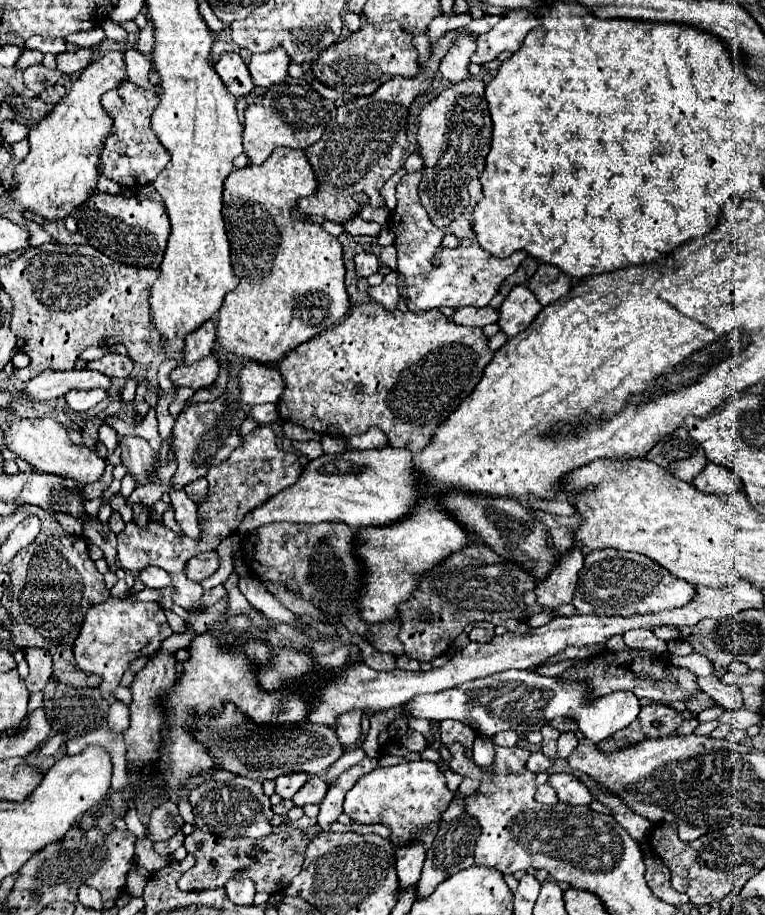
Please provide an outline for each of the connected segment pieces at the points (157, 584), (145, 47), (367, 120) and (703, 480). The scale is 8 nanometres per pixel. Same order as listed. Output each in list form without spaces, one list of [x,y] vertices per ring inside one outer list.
[[[144,568],[140,572],[140,580],[146,588],[164,588],[170,584],[170,576],[166,576],[166,572],[162,572],[160,568]]]
[[[146,26],[140,30],[138,42],[136,42],[136,50],[140,54],[150,54],[154,50],[154,34],[152,34],[152,26]]]
[[[486,14],[484,18],[472,20],[470,26],[460,28],[458,32],[450,32],[450,36],[438,40],[438,44],[432,46],[432,56],[418,76],[410,80],[402,80],[402,78],[388,80],[374,94],[366,98],[356,98],[352,102],[346,102],[342,108],[338,108],[336,120],[326,128],[322,138],[310,148],[306,148],[306,156],[318,178],[318,190],[310,198],[302,198],[298,202],[298,208],[308,216],[320,216],[324,220],[344,224],[346,220],[354,218],[362,208],[352,198],[358,192],[364,192],[368,196],[372,208],[384,206],[380,188],[384,186],[388,178],[392,178],[404,166],[404,160],[408,156],[406,118],[408,118],[408,108],[412,100],[430,86],[430,80],[436,74],[438,64],[442,56],[446,54],[446,48],[454,42],[458,34],[462,32],[484,34],[491,30],[496,22],[497,16],[489,14]]]
[[[708,462],[706,468],[692,480],[692,484],[710,494],[732,494],[742,490],[742,482],[738,480],[736,472],[730,472],[726,466],[718,466],[714,462]]]

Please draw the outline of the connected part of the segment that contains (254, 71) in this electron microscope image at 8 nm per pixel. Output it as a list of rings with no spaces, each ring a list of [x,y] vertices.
[[[276,48],[266,54],[254,54],[248,70],[256,86],[268,88],[272,84],[284,84],[288,80],[288,64],[290,56],[282,48]]]

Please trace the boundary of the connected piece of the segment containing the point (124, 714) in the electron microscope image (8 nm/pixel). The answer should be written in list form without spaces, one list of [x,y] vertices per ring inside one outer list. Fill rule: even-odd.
[[[116,700],[108,712],[108,728],[112,732],[124,732],[130,726],[130,710],[122,700]]]

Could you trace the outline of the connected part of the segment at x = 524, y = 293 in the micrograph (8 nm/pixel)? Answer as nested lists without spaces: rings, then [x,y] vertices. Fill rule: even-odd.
[[[514,286],[502,302],[500,318],[496,324],[500,326],[500,332],[506,334],[506,338],[512,338],[528,328],[540,310],[542,306],[538,300],[534,300],[532,292],[526,286]]]

